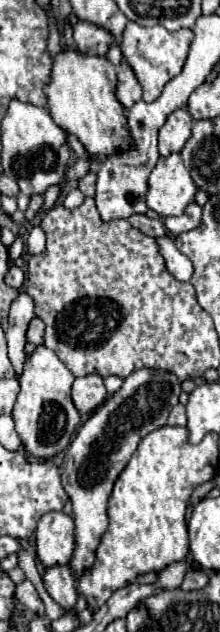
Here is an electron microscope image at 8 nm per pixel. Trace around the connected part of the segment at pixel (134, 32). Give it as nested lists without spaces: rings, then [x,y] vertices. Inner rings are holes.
[[[136,22],[126,24],[122,40],[120,40],[120,50],[122,50],[124,60],[130,64],[136,80],[140,82],[140,86],[144,90],[144,96],[142,96],[144,102],[154,102],[160,96],[160,92],[164,90],[164,84],[180,74],[180,70],[186,62],[192,38],[194,38],[194,32],[190,28],[170,32],[170,30],[164,30],[164,26],[146,28],[146,26],[140,26]]]

